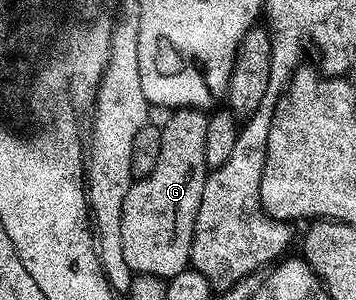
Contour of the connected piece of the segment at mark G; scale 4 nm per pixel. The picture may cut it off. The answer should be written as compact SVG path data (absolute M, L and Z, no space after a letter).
M178 107L161 126L160 160L152 175L139 177L124 195L120 211L120 243L124 251L124 263L128 263L131 274L143 273L167 279L180 275L191 264L194 251L194 224L200 211L200 199L204 195L204 183L208 166L204 159L204 142L208 132L208 116L198 107Z

